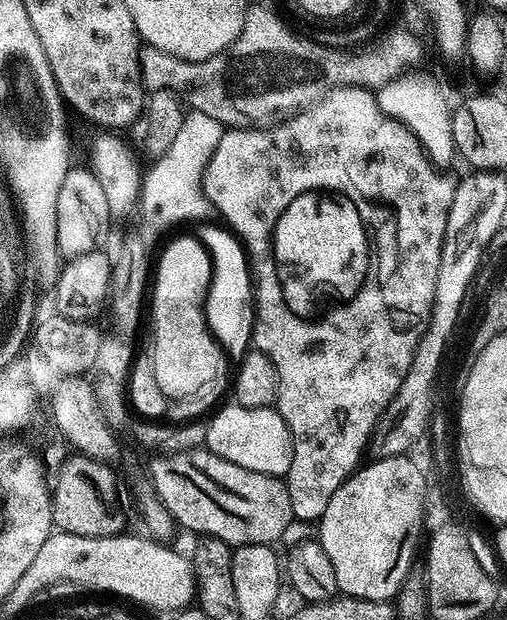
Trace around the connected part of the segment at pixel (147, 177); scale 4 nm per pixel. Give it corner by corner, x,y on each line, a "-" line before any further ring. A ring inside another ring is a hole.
190,110
185,113
177,137
173,139
172,146
167,152
155,159
150,165
151,168
145,169
141,177
141,197
140,211
142,210
141,219
147,224
151,224
158,230
170,228
173,224
182,224
185,220
194,220
193,222
202,222
207,219
206,215
211,215
212,206
208,202
206,195
202,193
202,171
206,168
206,163
210,158
216,146
220,142
224,131
224,125
216,122
216,118
208,118
208,114

